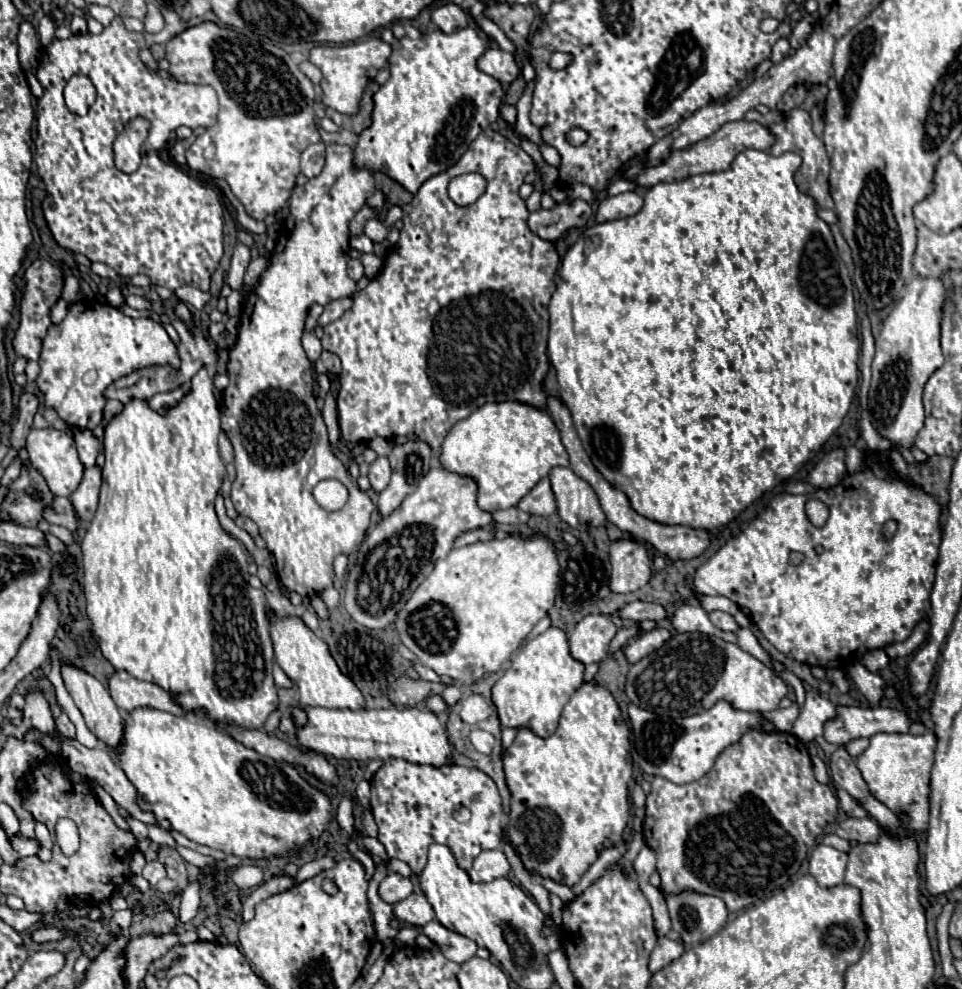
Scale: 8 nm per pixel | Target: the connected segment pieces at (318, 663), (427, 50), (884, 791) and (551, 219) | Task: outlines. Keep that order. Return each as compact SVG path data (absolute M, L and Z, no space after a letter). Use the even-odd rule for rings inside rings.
M269 613L269 619L271 619L271 639L273 639L273 649L275 649L275 659L277 663L283 667L283 671L293 679L297 681L297 689L299 689L299 703L297 708L294 708L292 717L294 724L297 728L303 727L307 724L306 713L302 710L303 707L327 707L327 709L361 709L365 705L365 699L361 695L361 691L357 689L357 685L345 677L335 659L329 655L329 649L325 647L325 643L321 639L317 639L317 635L305 627L305 623L299 619L299 617L273 617Z
M465 27L451 35L437 29L417 41L409 37L399 39L389 57L391 77L373 95L371 125L357 135L357 145L353 147L353 165L357 169L385 173L413 195L429 177L453 167L467 151L469 143L499 117L499 107L505 97L501 83L477 69L475 61L483 55L485 49L487 39L479 37L477 29L473 27Z
M933 731L923 735L911 733L877 733L871 745L857 757L857 767L869 785L869 791L885 803L895 815L909 815L909 829L927 831L929 827L929 773L933 767L937 737Z
M565 199L563 203L557 203L551 211L539 209L531 213L527 219L527 225L541 239L557 243L561 235L565 235L573 227L583 227L591 215L593 215L593 209L587 201Z

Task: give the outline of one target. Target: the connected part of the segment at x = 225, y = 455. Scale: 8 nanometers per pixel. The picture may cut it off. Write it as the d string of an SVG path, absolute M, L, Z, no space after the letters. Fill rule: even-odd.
M223 431L219 435L219 453L221 453L221 459L225 463L233 463L233 447L231 447L231 443Z

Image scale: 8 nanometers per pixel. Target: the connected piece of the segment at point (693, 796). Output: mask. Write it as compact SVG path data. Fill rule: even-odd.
M747 731L717 757L711 771L699 781L691 785L675 785L663 777L651 781L643 837L657 855L657 871L665 895L679 895L683 891L715 895L735 913L767 899L797 873L807 857L809 841L817 841L825 827L837 819L837 809L837 795L813 777L809 751L795 735Z

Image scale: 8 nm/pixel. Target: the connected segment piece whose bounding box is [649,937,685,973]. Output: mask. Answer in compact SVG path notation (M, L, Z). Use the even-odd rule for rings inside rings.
M667 937L657 939L657 945L649 957L649 971L651 973L661 971L661 967L665 967L665 963L671 963L673 959L677 959L677 955L681 955L681 951L685 951L685 949L679 941L671 941Z

